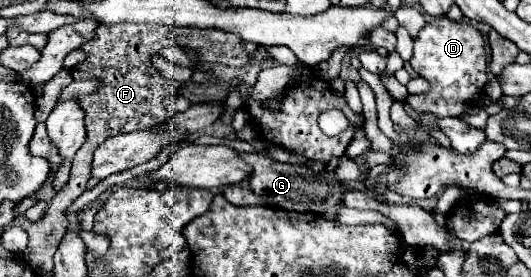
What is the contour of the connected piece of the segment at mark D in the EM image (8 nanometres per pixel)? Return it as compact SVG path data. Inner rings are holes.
M435 17L429 21L415 39L415 53L411 67L419 77L429 81L429 91L421 95L409 95L407 103L417 113L433 113L437 117L461 117L471 111L473 103L485 95L487 85L487 55L483 35L467 21L451 21L447 17Z

